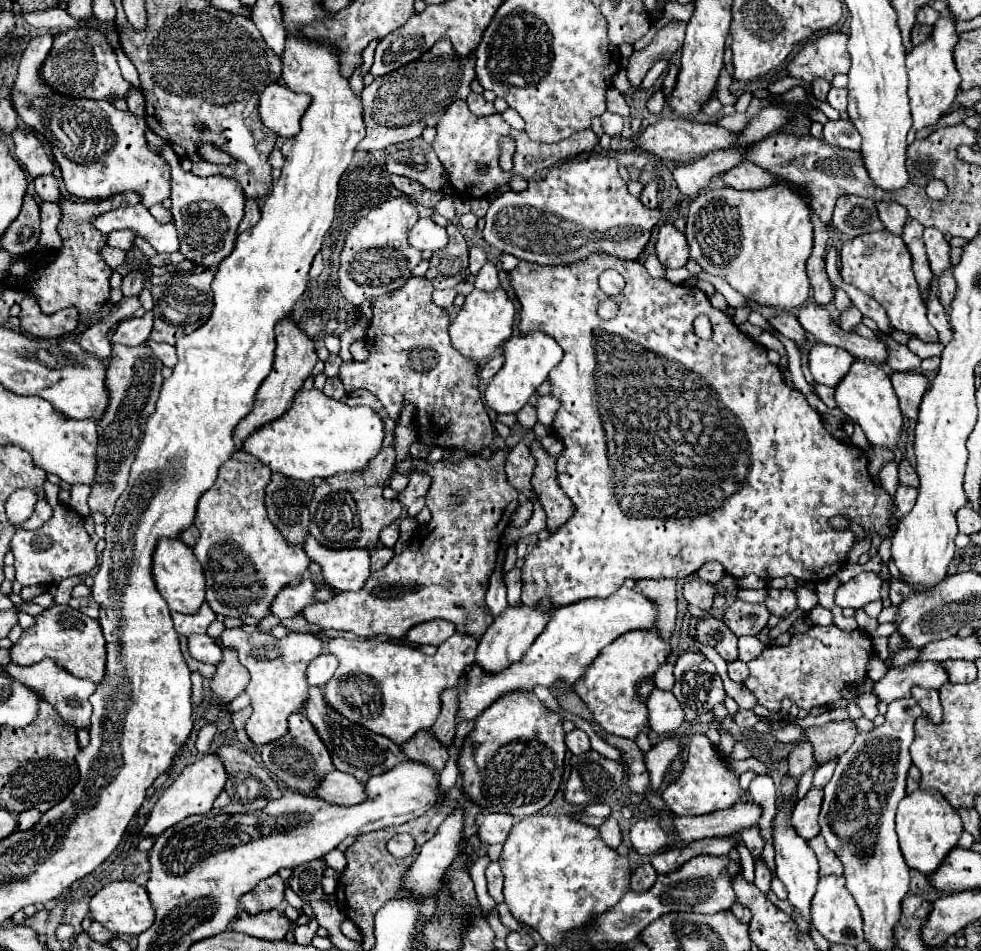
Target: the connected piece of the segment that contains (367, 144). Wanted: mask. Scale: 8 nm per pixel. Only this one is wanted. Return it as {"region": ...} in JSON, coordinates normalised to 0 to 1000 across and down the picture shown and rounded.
{"region":[[[449,40],[436,55],[428,61],[412,67],[410,72],[381,82],[367,99],[371,109],[373,143],[365,151],[365,158],[389,158],[398,151],[426,145],[432,135],[444,132],[449,122],[465,103],[477,103],[479,86],[485,82],[483,76],[485,59],[467,59],[457,40]]]}

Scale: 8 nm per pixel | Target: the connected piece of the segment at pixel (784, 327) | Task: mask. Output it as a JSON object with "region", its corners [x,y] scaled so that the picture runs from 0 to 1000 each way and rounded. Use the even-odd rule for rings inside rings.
{"region":[[[797,328],[797,330],[789,332],[789,334],[785,336],[785,341],[787,341],[787,343],[789,343],[789,345],[799,353],[799,355],[805,355],[805,358],[811,362],[813,368],[815,368],[815,366],[820,364],[820,360],[824,358],[822,347],[815,343],[815,339],[811,336],[809,330]]]}

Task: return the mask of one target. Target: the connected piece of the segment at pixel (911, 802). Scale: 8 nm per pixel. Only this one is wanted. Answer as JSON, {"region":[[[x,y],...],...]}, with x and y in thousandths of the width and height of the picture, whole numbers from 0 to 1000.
{"region":[[[934,831],[930,835],[924,835],[915,845],[913,875],[917,881],[917,894],[924,909],[940,919],[950,919],[956,915],[964,898],[977,887],[981,873],[983,871],[977,854],[968,850],[964,839],[958,837],[956,831]]]}

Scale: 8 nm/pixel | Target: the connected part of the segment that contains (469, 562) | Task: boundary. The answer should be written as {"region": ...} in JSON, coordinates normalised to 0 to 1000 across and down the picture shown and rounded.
{"region":[[[516,469],[508,473],[499,484],[493,484],[489,479],[477,479],[463,488],[451,484],[438,488],[434,482],[418,479],[420,492],[440,503],[438,515],[434,519],[434,532],[440,538],[440,547],[432,553],[426,553],[422,557],[418,574],[410,583],[402,585],[385,604],[379,604],[365,623],[347,623],[334,633],[324,633],[316,639],[310,639],[308,648],[328,660],[353,662],[369,671],[381,671],[385,667],[393,667],[398,671],[412,671],[412,667],[422,656],[442,650],[455,650],[465,658],[465,662],[489,671],[504,652],[493,635],[499,597],[504,597],[504,587],[510,576],[508,570],[512,566],[512,559],[520,551],[520,538],[524,538],[530,530],[530,519],[518,509],[514,496],[518,475],[520,471]]]}

